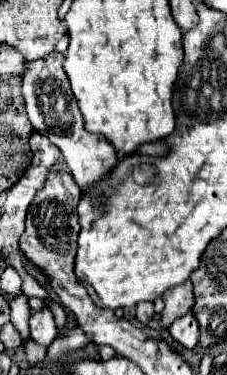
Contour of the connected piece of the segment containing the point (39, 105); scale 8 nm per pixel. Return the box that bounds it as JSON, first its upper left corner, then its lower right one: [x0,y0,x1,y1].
[22,52,118,192]

